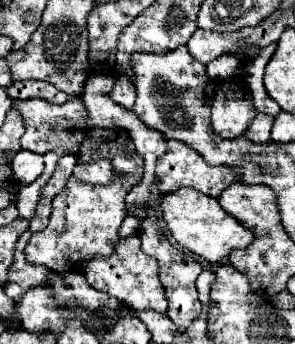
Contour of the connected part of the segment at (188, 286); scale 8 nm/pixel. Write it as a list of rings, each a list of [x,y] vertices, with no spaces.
[[[150,210],[150,218],[146,218],[140,226],[140,238],[142,238],[142,250],[158,260],[160,266],[160,280],[166,288],[166,298],[168,298],[168,316],[178,328],[190,326],[190,322],[200,314],[200,300],[198,300],[198,290],[196,290],[196,278],[202,272],[202,266],[198,260],[194,260],[190,254],[174,248],[168,238],[160,232],[160,222],[154,216],[154,210]]]

